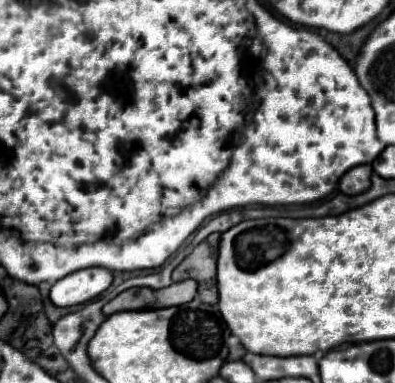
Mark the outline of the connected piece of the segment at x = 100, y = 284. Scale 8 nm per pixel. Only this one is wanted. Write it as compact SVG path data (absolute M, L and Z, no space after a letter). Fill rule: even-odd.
M101 266L79 270L51 286L51 302L55 306L75 306L89 302L107 290L111 280L111 270L103 270Z

